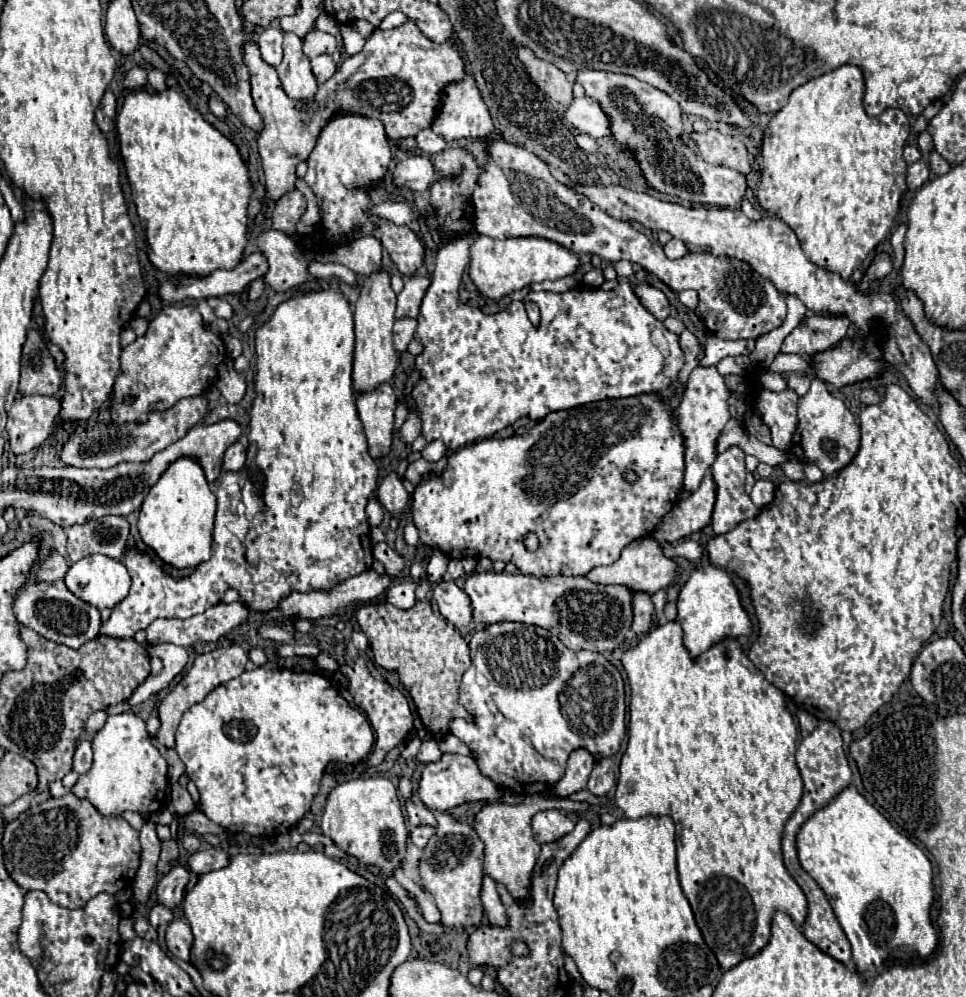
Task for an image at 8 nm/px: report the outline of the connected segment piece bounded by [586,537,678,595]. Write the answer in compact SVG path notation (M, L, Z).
M644 537L632 541L628 547L624 547L618 561L614 561L608 567L596 567L586 577L594 583L602 585L628 585L632 591L644 591L648 595L654 595L660 589L666 589L672 585L672 581L678 575L678 563L674 559L668 559L662 555L662 549L654 537Z

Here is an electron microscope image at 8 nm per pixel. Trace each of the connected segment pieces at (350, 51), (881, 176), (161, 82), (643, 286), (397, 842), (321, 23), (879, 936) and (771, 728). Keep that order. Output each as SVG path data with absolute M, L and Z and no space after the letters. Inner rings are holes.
M340 25L340 33L342 33L342 43L344 43L344 53L346 55L356 55L358 51L362 51L366 41L350 25Z
M842 65L826 75L820 75L816 79L810 79L808 83L800 85L798 89L792 91L788 103L784 109L780 109L768 123L768 139L762 139L762 181L758 185L758 203L764 211L774 213L776 217L780 217L786 225L790 225L790 229L796 233L798 241L802 243L802 251L804 255L816 263L818 267L824 267L826 271L838 273L842 279L850 279L852 273L860 267L860 263L868 257L868 253L886 239L886 235L890 233L890 229L894 227L898 209L900 209L900 199L906 193L906 161L902 159L902 147L908 139L910 133L910 121L908 117L900 111L900 109L888 109L878 117L868 117L862 105L862 97L864 97L864 77L862 71L856 65Z
M150 69L148 71L148 85L154 89L154 91L164 91L166 89L166 75L158 69Z
M640 283L640 285L634 287L634 293L636 293L636 297L640 299L640 303L642 303L658 321L664 321L664 319L670 315L668 297L666 297L660 289L656 289L656 287L648 285L648 283Z
M386 777L355 779L342 783L328 795L320 829L324 837L330 837L334 845L352 855L360 867L376 865L384 877L392 877L394 869L400 867L406 857L408 829L396 795L396 787Z
M322 13L322 15L316 19L314 27L320 29L320 31L324 31L324 33L332 33L332 35L338 33L338 23L336 23L336 19L332 19L328 13Z
M854 785L838 793L832 803L816 811L798 831L796 837L798 859L808 875L824 889L838 923L842 925L850 945L856 971L864 981L876 977L876 969L888 965L888 957L900 949L912 957L926 959L938 947L938 933L930 919L930 905L934 901L932 865L924 851L908 837L900 835L858 791Z
M678 621L660 625L652 629L648 635L644 635L636 647L628 649L622 655L622 665L628 673L630 683L630 725L628 725L628 747L620 761L620 777L614 793L614 805L628 817L628 819L640 819L648 815L668 815L676 823L676 845L678 845L678 877L682 891L686 899L690 901L690 907L694 911L694 919L698 923L698 929L702 931L702 937L706 945L714 951L720 969L728 971L736 967L742 959L758 955L770 941L770 925L772 915L776 911L782 911L794 919L798 927L806 921L808 915L808 901L802 893L800 885L790 877L790 873L784 867L782 861L782 833L788 817L794 813L802 799L802 777L794 759L796 741L798 741L798 727L792 719L792 715L786 709L786 695L772 687L764 679L764 673L752 665L748 655L742 651L740 643L736 639L724 639L716 645L712 645L706 653L702 653L696 661L690 659L684 643L682 643L682 627Z

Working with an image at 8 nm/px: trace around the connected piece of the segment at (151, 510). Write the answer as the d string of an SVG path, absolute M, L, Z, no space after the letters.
M182 457L174 461L166 473L160 477L160 481L148 491L142 509L140 509L140 519L138 519L138 531L142 541L156 551L156 555L176 567L176 569L186 569L186 567L196 567L212 557L212 525L214 525L214 513L216 513L216 495L210 491L208 481L204 477L202 467L188 457Z

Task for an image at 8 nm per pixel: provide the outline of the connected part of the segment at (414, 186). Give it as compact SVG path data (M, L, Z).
M410 157L400 161L394 169L394 183L398 187L408 187L412 191L426 191L428 185L438 181L440 175L428 157Z

